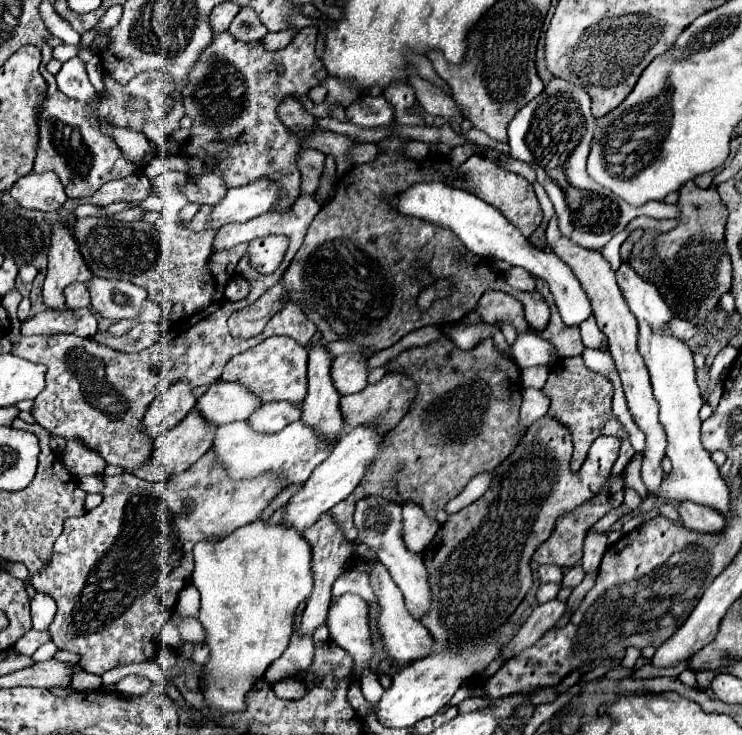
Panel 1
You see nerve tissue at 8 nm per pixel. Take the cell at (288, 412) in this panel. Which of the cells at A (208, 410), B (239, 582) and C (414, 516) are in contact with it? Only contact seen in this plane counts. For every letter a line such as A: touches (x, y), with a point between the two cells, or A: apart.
A: touches (253, 411)
B: apart
C: apart

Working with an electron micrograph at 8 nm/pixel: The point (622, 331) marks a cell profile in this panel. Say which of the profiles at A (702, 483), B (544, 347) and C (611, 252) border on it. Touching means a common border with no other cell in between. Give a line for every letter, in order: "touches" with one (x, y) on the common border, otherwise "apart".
A: touches (643, 360)
B: apart
C: touches (607, 261)

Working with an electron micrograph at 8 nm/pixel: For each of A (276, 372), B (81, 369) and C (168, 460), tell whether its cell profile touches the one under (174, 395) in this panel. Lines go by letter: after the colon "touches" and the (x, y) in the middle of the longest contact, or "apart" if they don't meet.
A: apart
B: touches (154, 399)
C: touches (174, 426)

